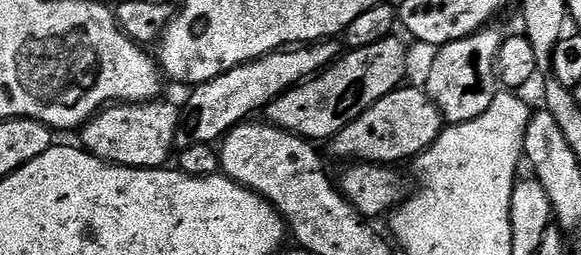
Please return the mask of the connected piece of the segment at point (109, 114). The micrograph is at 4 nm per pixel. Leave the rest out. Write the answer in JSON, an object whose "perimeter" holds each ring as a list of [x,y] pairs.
{"perimeter":[[[165,99],[142,103],[121,103],[105,107],[94,114],[79,131],[79,145],[95,158],[117,166],[134,166],[138,170],[154,170],[173,157],[172,145],[178,142],[176,130],[180,121],[178,106]]]}

